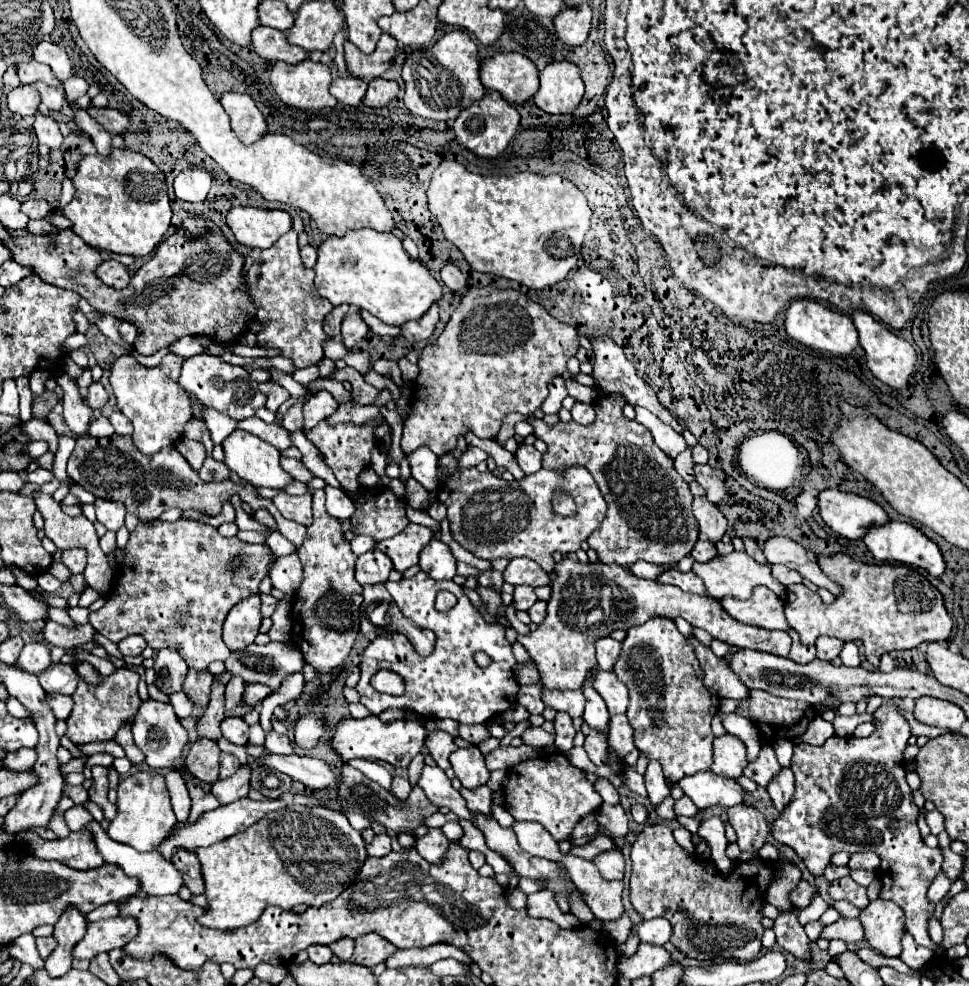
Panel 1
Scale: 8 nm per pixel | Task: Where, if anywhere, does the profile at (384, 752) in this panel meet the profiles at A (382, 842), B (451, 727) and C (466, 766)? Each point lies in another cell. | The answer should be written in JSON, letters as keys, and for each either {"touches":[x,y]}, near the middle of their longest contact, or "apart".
{"A":"apart","B":{"touches":[424,727]},"C":"apart"}

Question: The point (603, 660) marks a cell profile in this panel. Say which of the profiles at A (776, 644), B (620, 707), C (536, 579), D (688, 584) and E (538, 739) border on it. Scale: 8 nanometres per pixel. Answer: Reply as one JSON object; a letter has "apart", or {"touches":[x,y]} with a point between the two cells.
{"A":{"touches":[595,649]},"B":{"touches":[604,669]},"C":"apart","D":"apart","E":"apart"}

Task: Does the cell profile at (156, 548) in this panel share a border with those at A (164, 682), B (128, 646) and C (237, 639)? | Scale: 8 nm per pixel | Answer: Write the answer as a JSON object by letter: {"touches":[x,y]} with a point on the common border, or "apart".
{"A":{"touches":[178,655]},"B":{"touches":[135,633]},"C":{"touches":[226,618]}}

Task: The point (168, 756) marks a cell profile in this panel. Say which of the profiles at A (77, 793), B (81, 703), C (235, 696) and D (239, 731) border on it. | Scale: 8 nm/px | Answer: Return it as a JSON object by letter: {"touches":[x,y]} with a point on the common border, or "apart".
{"A":"apart","B":{"touches":[137,711]},"C":"apart","D":"apart"}

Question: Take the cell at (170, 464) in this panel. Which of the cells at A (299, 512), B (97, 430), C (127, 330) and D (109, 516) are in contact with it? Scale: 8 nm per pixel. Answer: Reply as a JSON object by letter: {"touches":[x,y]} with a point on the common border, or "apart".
{"A":{"touches":[286,517]},"B":{"touches":[101,437]},"C":"apart","D":{"touches":[114,501]}}

